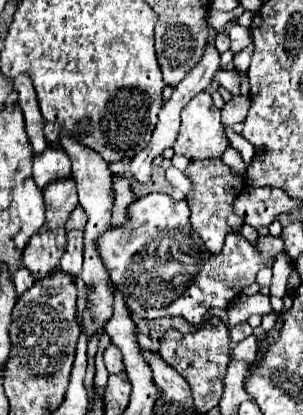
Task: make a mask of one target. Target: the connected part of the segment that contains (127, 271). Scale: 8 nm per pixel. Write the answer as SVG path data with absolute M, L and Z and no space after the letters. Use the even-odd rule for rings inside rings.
M148 194L128 206L128 226L108 230L96 242L110 280L124 294L126 306L138 318L184 316L190 324L200 324L210 308L226 308L256 280L256 272L272 266L276 254L284 250L282 238L264 236L254 246L242 234L228 234L218 256L198 250L186 254L176 238L194 238L194 248L204 248L204 242L192 232L188 216L186 200L174 200L168 194ZM146 270L152 274L150 282L146 282Z

